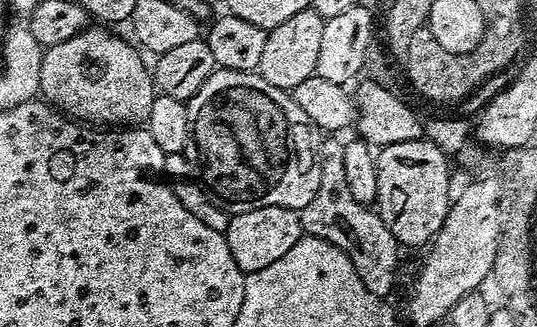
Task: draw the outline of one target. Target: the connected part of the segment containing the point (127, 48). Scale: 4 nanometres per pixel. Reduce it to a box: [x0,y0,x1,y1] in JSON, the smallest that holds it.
[39,28,157,128]

